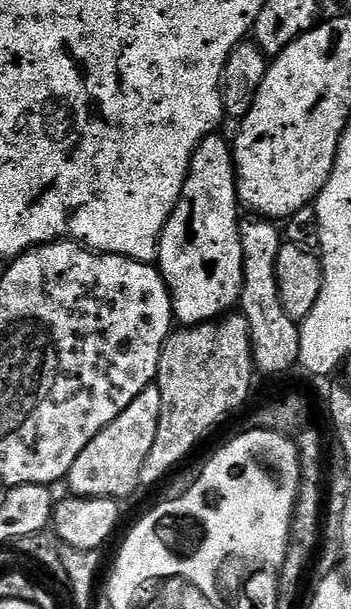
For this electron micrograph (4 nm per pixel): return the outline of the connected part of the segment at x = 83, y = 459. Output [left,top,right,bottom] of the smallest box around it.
[66,383,162,499]

